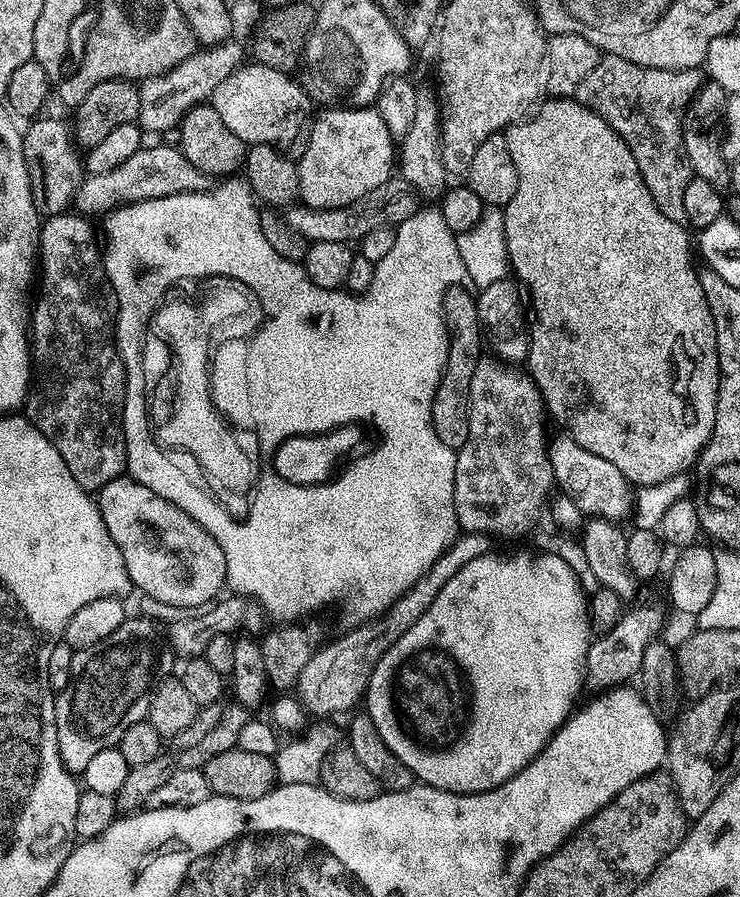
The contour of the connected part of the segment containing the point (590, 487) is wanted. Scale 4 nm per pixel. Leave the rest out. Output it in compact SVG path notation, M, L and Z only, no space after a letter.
M566 434L551 441L548 457L552 463L552 479L555 487L565 496L573 500L578 510L588 518L615 520L624 522L629 519L634 508L634 488L628 479L606 458L598 458L598 454L590 454L590 450L582 450L578 442L574 442Z

